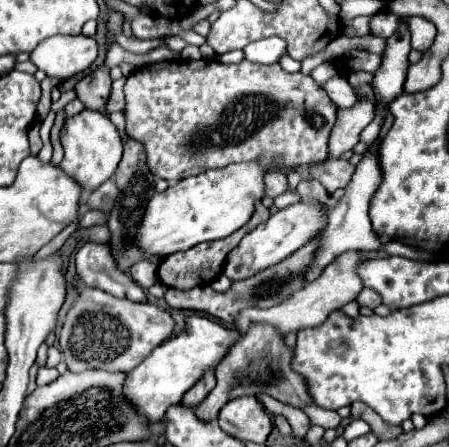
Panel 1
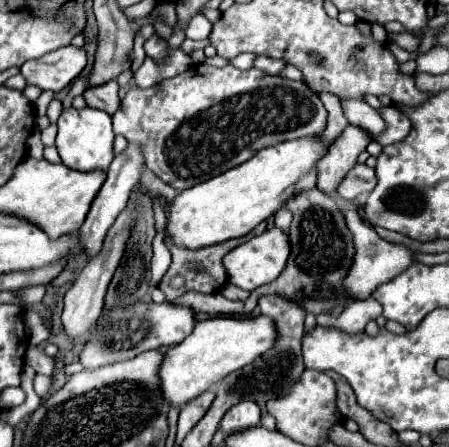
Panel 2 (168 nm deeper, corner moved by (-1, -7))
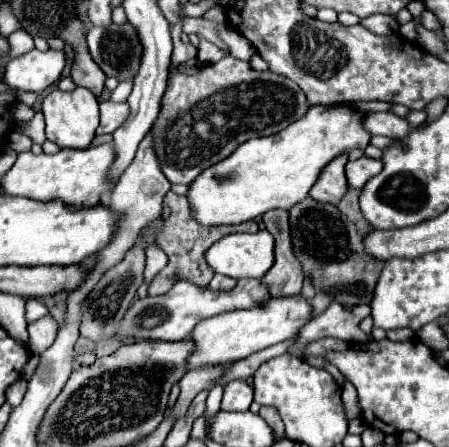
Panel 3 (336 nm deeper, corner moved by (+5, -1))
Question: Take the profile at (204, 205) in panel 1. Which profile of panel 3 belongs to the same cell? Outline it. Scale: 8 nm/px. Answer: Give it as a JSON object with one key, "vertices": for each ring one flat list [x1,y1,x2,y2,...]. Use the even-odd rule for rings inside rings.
{"vertices":[[316,105,308,113,282,129,282,133,250,139,230,157,222,159,198,175,188,189,194,219,202,225,236,225,264,215,270,209,290,209,308,197,322,169,342,153,366,149,372,135,362,125,364,111,352,105]]}

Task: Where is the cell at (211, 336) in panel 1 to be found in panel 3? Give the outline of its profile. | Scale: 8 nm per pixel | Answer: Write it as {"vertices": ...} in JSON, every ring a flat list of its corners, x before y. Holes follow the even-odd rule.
{"vertices":[[302,295,294,297,274,297,262,307,254,309,236,309,230,313,222,313,198,323,192,331,192,339,196,341,196,353,188,359,188,369,198,369,202,365,220,365,228,361,240,361,260,349,282,343,286,339,296,337,296,333,312,319,312,305]]}

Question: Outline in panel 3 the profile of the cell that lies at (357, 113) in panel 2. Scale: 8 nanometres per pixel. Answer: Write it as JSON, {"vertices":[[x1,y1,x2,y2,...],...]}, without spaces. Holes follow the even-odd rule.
{"vertices":[[368,113,364,127,372,135,384,135,390,139,402,139,410,131,410,123,394,113]]}

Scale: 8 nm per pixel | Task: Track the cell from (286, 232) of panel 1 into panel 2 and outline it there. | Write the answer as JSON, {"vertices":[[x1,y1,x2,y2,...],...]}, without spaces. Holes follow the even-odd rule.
{"vertices":[[270,227,262,235,256,235,256,237,248,239,246,243,238,245,236,249,232,249,222,261,226,267,226,273,228,273,228,281,246,291,254,291,260,285,272,283,280,275,280,271,284,271,284,267,286,267,286,261,288,261,290,249,292,249,288,235,290,235,288,229,284,231,278,227]]}

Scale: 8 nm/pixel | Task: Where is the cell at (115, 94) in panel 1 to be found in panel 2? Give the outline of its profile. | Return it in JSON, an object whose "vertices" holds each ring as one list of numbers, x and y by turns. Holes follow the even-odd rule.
{"vertices":[[108,81,100,87,90,87,84,91,84,99,88,103,88,107,92,109,100,109,106,111,108,115,114,115,120,107,120,97,118,97,118,83,116,81]]}

